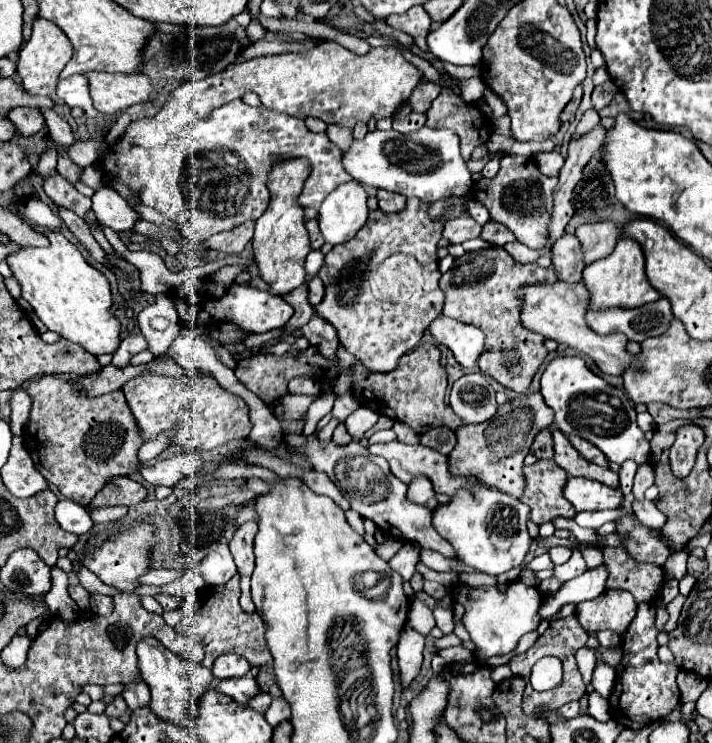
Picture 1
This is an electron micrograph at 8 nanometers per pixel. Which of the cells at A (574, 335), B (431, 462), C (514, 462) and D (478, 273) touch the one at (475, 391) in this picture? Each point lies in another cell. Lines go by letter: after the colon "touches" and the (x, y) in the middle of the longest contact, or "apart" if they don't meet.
A: apart
B: apart
C: touches (483, 421)
D: touches (485, 375)

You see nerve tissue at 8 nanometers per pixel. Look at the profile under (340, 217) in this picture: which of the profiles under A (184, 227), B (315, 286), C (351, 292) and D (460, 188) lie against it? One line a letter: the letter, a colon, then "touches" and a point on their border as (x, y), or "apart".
A: touches (333, 190)
B: apart
C: touches (355, 233)
D: touches (359, 182)

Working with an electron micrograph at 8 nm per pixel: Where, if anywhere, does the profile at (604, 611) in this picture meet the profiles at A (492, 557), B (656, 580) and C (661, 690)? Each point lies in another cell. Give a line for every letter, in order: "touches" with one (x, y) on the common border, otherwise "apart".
A: apart
B: touches (625, 590)
C: touches (633, 618)

